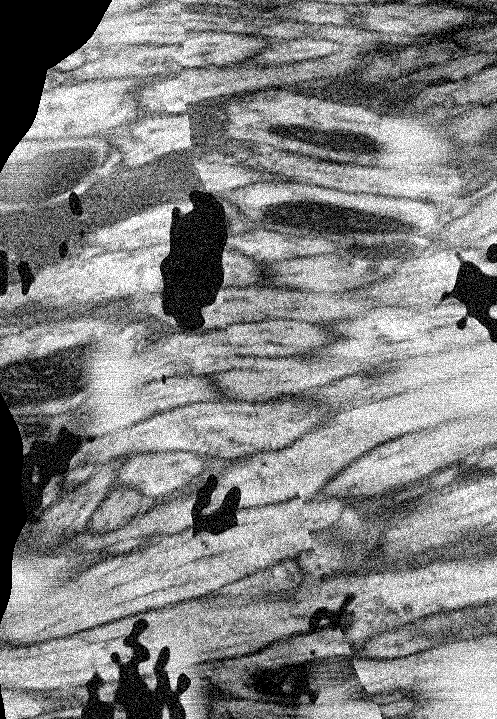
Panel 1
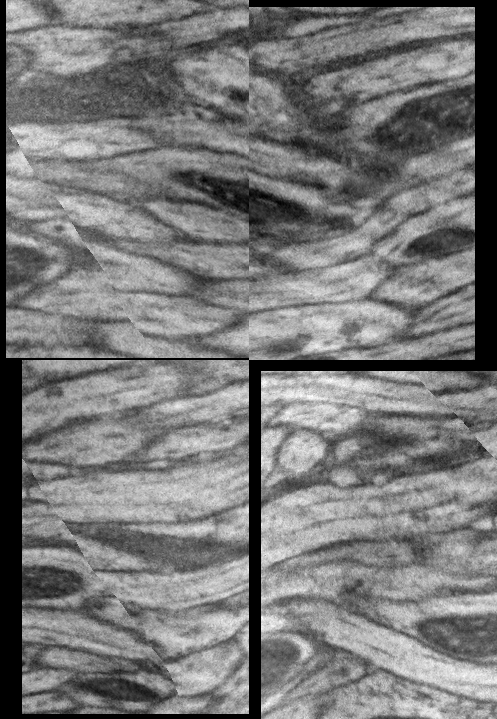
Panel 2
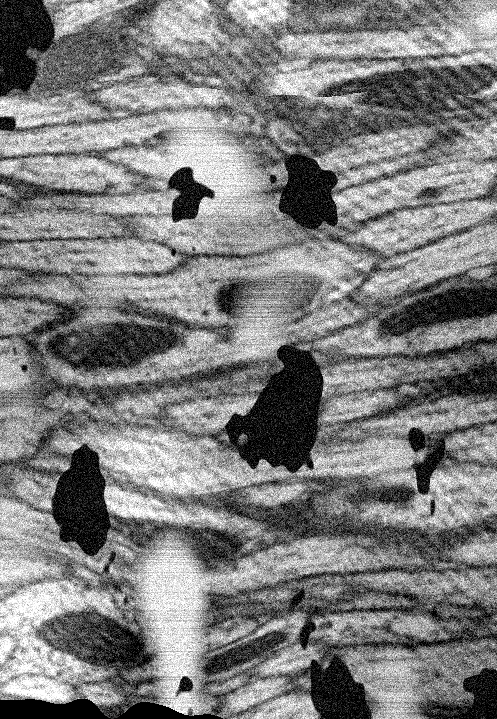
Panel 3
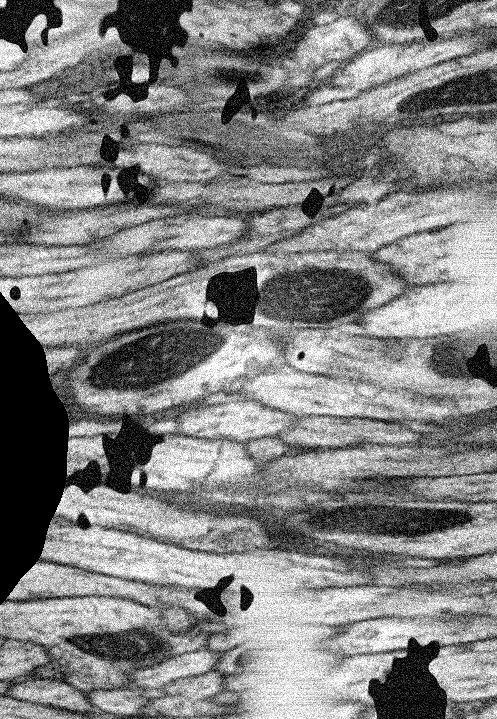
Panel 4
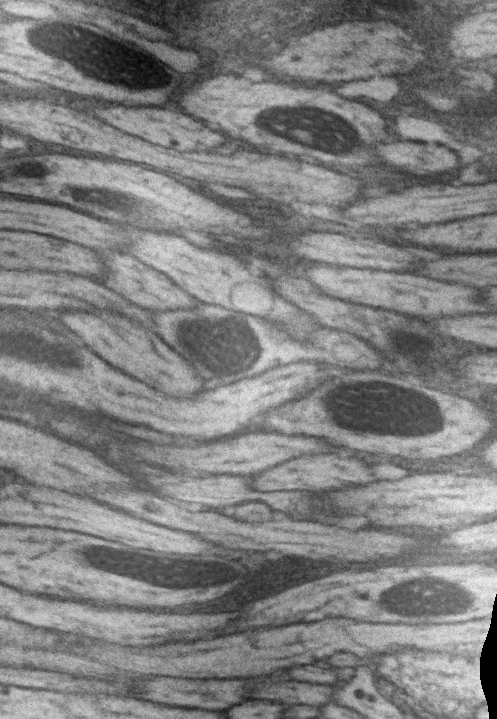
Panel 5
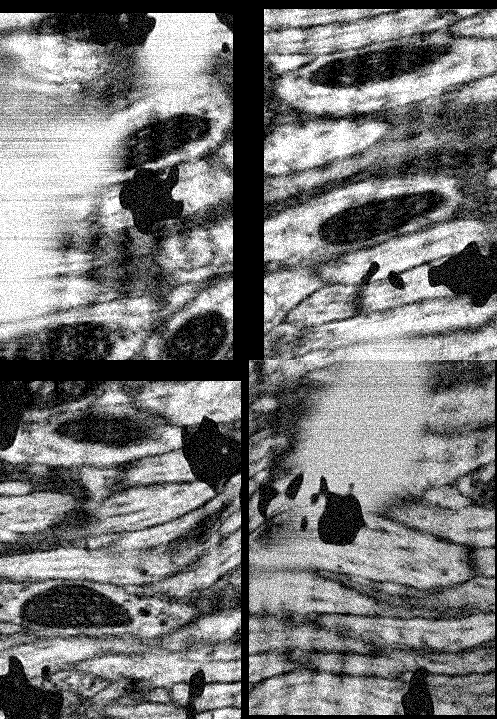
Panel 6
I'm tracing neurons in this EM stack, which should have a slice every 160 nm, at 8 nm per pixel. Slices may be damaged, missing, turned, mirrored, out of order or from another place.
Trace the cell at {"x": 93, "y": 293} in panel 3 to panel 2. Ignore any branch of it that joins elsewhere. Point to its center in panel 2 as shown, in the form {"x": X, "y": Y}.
{"x": 261, "y": 342}

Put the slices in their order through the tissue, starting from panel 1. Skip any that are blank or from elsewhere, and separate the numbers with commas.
1, 2, 3, 4, 5, 6

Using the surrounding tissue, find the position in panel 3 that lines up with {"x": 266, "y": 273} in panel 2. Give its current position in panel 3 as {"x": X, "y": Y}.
{"x": 273, "y": 210}

